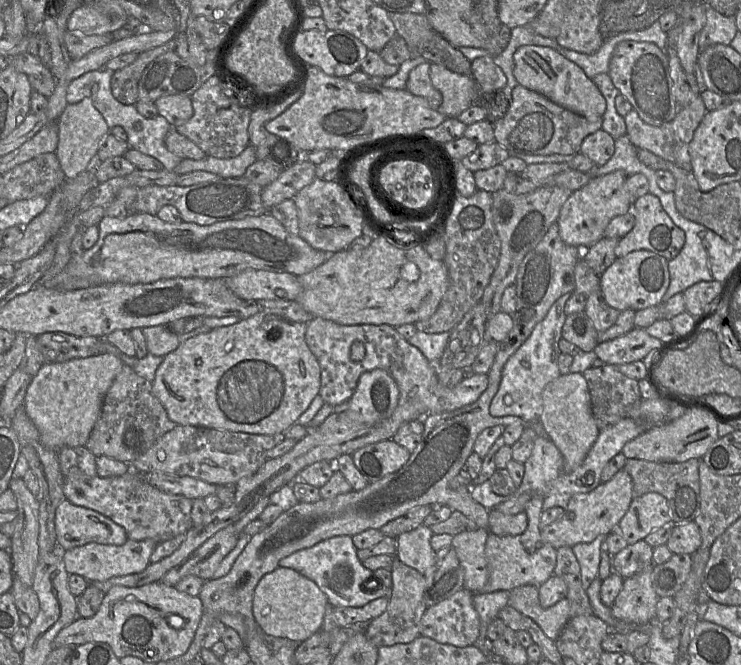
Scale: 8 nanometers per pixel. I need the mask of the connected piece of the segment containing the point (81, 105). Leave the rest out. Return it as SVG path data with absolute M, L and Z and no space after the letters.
M89 97L76 104L68 104L57 120L57 125L59 142L56 156L66 179L70 180L97 162L99 146L102 140L111 133L111 129Z

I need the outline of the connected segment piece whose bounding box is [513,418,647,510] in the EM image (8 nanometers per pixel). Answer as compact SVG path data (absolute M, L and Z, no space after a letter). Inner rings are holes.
M623 418L619 422L601 429L582 465L571 473L565 473L563 456L556 445L547 436L536 437L531 455L523 463L525 468L523 480L513 497L529 494L532 497L542 498L543 510L552 507L565 509L572 496L579 493L591 492L601 484L601 473L606 464L614 456L622 452L627 442L646 430L645 426L631 418Z

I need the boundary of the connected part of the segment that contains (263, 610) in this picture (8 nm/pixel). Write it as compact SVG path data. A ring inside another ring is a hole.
M277 567L265 574L257 584L252 604L252 612L261 632L268 637L279 637L300 643L320 631L330 604L318 585L286 567Z

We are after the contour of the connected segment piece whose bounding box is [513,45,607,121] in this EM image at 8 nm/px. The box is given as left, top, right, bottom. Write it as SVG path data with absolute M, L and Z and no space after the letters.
M525 45L514 52L513 60L513 74L520 85L590 121L602 118L607 105L598 87L578 65L556 50L549 47Z

